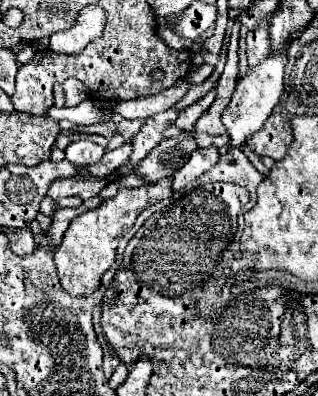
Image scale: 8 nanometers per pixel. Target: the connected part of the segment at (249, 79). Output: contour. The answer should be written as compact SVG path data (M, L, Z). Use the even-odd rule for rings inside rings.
M302 30L296 32L296 36L288 36L284 48L272 50L266 56L264 62L260 62L258 66L250 66L246 70L246 74L238 80L236 92L234 92L230 104L226 106L226 110L222 112L222 122L226 126L226 132L230 134L230 146L232 148L236 148L240 144L246 144L246 138L262 128L262 124L272 114L274 106L280 102L280 96L284 92L284 82L282 80L284 80L284 68L286 68L286 62L288 62L288 46L292 42L296 42L300 36L302 36Z

